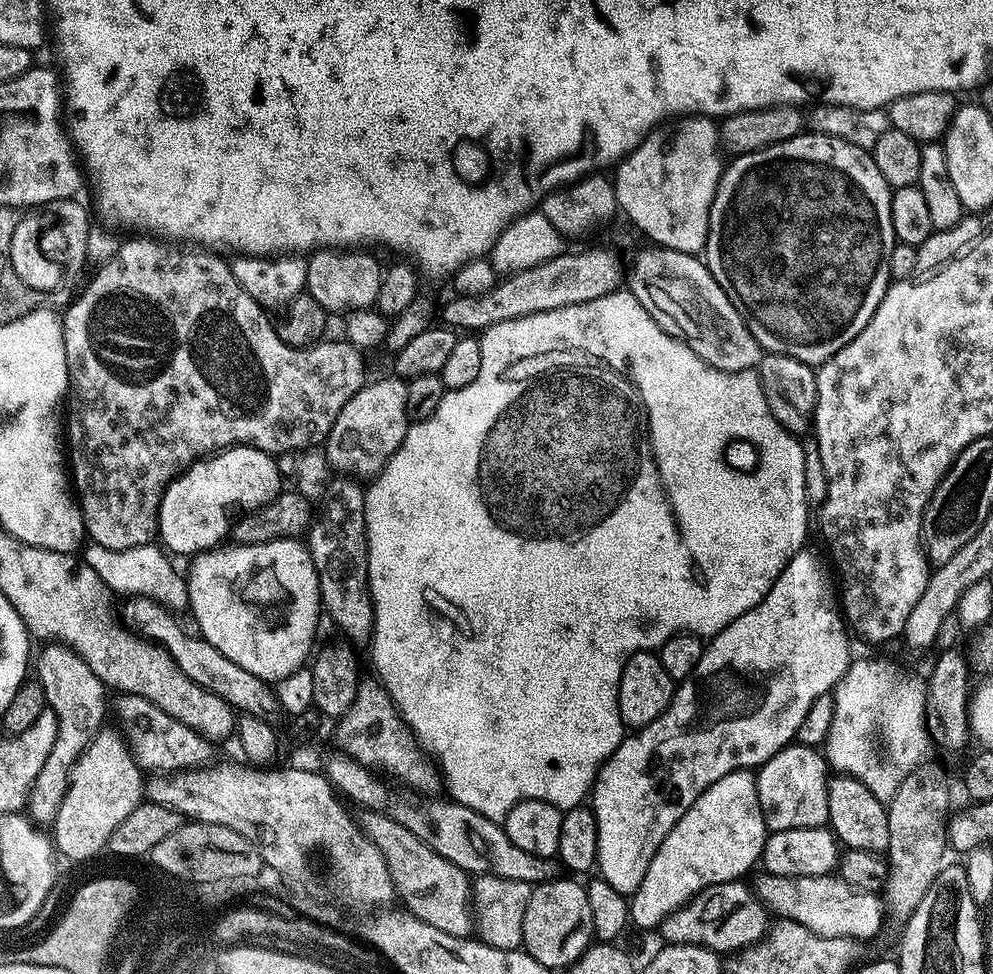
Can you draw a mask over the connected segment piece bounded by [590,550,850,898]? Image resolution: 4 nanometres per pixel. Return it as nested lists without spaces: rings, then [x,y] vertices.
[[[800,551],[792,559],[792,563],[786,565],[784,573],[776,579],[776,587],[769,590],[758,606],[754,606],[750,610],[746,610],[746,614],[734,618],[734,622],[730,622],[730,626],[721,630],[717,636],[711,637],[711,640],[705,643],[702,658],[698,658],[698,666],[687,678],[679,681],[678,687],[673,691],[672,701],[668,703],[667,710],[658,718],[654,718],[654,722],[625,735],[618,750],[614,750],[611,758],[600,767],[600,773],[596,776],[596,783],[592,785],[590,793],[590,807],[598,822],[596,863],[599,875],[606,882],[610,882],[610,886],[614,886],[614,890],[618,890],[623,896],[632,897],[638,890],[638,886],[642,886],[642,882],[646,878],[646,870],[650,870],[650,862],[654,858],[658,846],[662,846],[666,834],[670,834],[670,830],[678,822],[678,818],[682,818],[682,814],[686,814],[686,810],[690,810],[690,806],[694,806],[694,802],[707,788],[714,786],[714,782],[718,782],[718,778],[726,778],[726,774],[764,764],[773,754],[781,752],[783,748],[793,743],[796,740],[798,726],[802,726],[802,718],[806,716],[806,710],[810,708],[814,698],[831,693],[838,681],[844,677],[844,671],[850,663],[850,655],[848,656],[850,632],[846,627],[843,615],[838,611],[837,593],[835,591],[832,593],[828,589],[828,576],[824,573],[819,558],[808,551]]]

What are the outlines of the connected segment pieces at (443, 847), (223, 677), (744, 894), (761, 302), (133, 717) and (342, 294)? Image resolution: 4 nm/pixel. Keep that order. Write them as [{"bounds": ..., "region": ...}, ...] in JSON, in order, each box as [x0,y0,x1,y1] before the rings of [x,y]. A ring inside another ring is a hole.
[{"bounds":[428,798,562,885],"region":[[[434,798],[434,808],[428,810],[428,844],[447,860],[472,874],[483,864],[489,864],[495,875],[526,882],[530,885],[544,884],[561,875],[562,864],[551,856],[535,856],[510,842],[503,827],[497,821],[478,814],[473,808],[458,804],[448,798]]]},{"bounds":[127,598,281,718],"region":[[[132,598],[127,601],[127,604],[128,616],[133,620],[131,623],[142,636],[162,644],[187,676],[223,697],[237,713],[272,718],[276,711],[281,711],[281,700],[277,689],[269,681],[258,678],[258,674],[250,674],[250,670],[242,670],[238,662],[230,662],[226,654],[210,646],[210,642],[199,635],[184,636],[183,630],[176,625],[165,605],[147,598]]]},{"bounds":[658,880,769,954],"region":[[[731,880],[712,884],[689,897],[661,921],[658,932],[670,944],[698,944],[717,954],[732,954],[759,940],[769,924],[769,913],[756,897],[755,891],[740,880]]]},{"bounds":[706,131,898,366],"region":[[[801,131],[799,136],[766,146],[757,152],[735,157],[732,165],[723,169],[720,184],[712,199],[708,219],[708,243],[706,263],[710,274],[726,290],[730,302],[742,314],[750,334],[768,352],[781,352],[784,356],[798,358],[804,364],[819,366],[829,360],[842,346],[846,346],[868,325],[874,310],[882,302],[892,280],[890,258],[898,243],[894,234],[894,222],[890,212],[893,189],[889,188],[882,170],[874,162],[871,151],[852,145],[840,137],[825,136],[820,132]]]},{"bounds":[115,694,213,770],"region":[[[123,694],[115,698],[119,731],[141,769],[183,770],[207,765],[213,759],[213,745],[206,737],[198,735],[190,726],[170,718],[170,714],[158,710],[158,706],[154,706],[146,698]]]},{"bounds":[307,250,382,314],"region":[[[316,250],[307,257],[308,287],[307,295],[317,301],[325,313],[341,312],[347,314],[363,308],[371,309],[378,298],[378,286],[382,275],[382,264],[375,256],[364,250]]]}]

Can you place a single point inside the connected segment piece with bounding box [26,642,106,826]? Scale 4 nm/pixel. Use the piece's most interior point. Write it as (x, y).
(75, 694)

